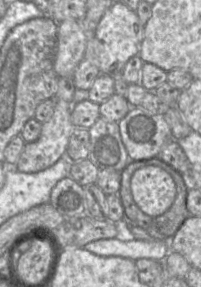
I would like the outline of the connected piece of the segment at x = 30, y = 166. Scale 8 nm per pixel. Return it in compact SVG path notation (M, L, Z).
M55 99L53 114L42 124L38 139L25 143L16 164L18 171L23 173L43 171L65 155L74 128L71 121L72 104Z

